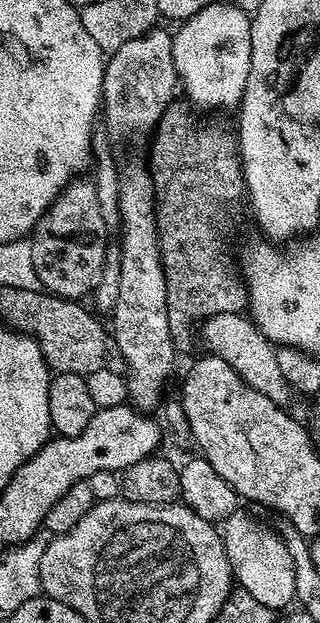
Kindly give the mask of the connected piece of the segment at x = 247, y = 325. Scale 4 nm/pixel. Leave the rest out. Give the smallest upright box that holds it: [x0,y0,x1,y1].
[198,312,290,406]

